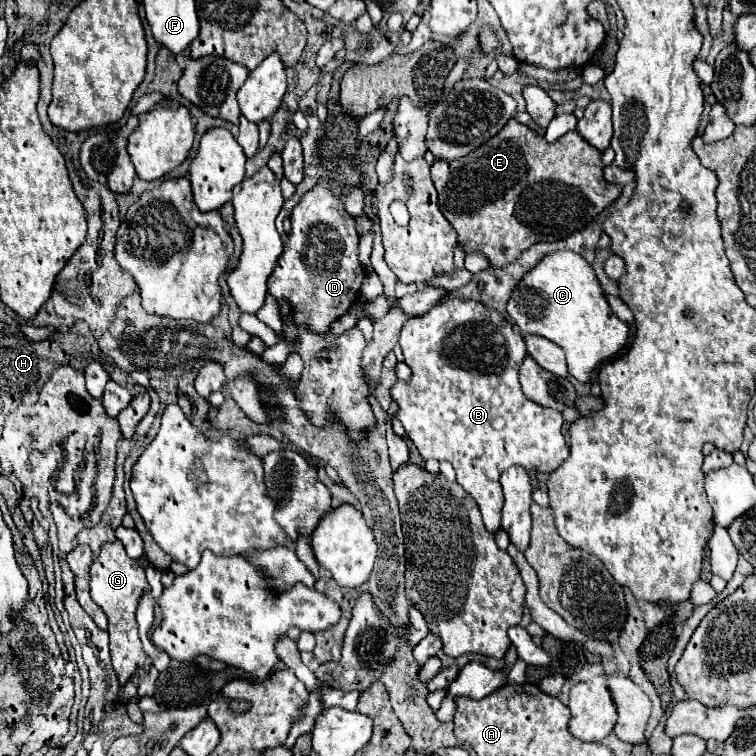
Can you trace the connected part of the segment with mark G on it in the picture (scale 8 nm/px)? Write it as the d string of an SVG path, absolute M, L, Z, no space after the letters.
M120 540L108 542L102 546L100 556L90 566L90 594L92 600L106 612L108 616L108 634L110 634L110 654L112 654L112 666L118 674L120 684L126 684L126 680L138 670L138 668L150 668L152 660L142 648L142 642L138 638L138 626L136 626L136 604L140 594L148 588L144 568L138 564L138 560L128 558L124 546Z

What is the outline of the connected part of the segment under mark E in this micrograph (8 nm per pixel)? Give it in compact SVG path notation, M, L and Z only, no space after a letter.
M510 118L510 122L490 142L468 156L460 160L436 158L432 164L432 180L438 190L440 210L456 230L462 250L466 254L484 254L492 268L512 264L512 260L518 260L532 244L556 242L582 230L622 194L620 184L608 184L604 180L602 152L592 148L592 144L588 144L576 130L550 144L514 118Z

